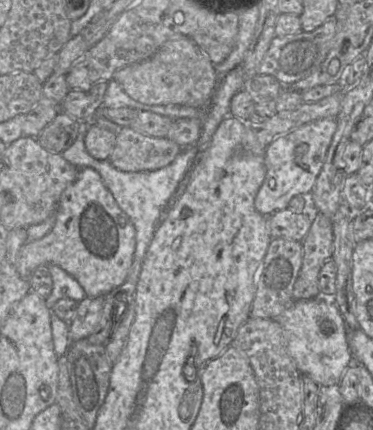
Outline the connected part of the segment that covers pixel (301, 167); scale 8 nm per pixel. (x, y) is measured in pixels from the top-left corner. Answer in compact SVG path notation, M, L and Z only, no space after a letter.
M336 118L320 119L297 127L286 134L277 136L267 146L264 155L266 175L254 200L254 206L260 214L269 217L276 211L288 208L289 202L294 196L310 194L323 167L328 148L336 130Z

